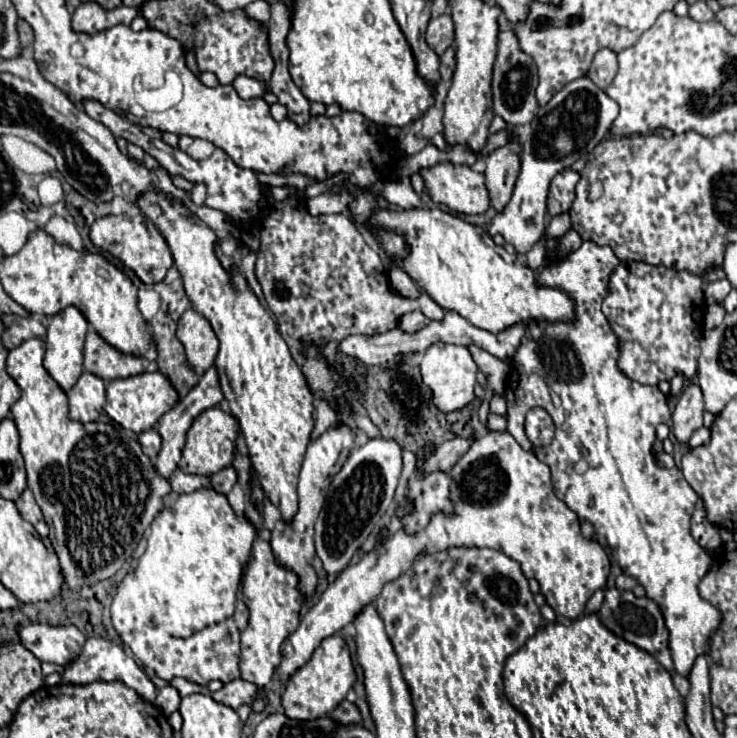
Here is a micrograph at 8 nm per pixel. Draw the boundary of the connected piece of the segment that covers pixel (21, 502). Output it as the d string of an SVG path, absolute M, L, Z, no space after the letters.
M25 489L23 493L21 493L21 497L15 501L15 505L17 505L17 509L19 509L19 513L21 513L21 517L25 519L25 521L29 521L29 523L37 523L37 521L41 521L41 509L39 509L39 505L35 503L35 499L33 499L33 495L31 495L31 491L29 489Z

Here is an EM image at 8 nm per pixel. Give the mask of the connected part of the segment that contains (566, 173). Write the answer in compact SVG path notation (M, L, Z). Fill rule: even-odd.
M563 169L557 173L557 177L551 181L549 187L549 215L559 215L563 211L569 211L573 199L575 199L575 185L579 181L579 173L571 169Z

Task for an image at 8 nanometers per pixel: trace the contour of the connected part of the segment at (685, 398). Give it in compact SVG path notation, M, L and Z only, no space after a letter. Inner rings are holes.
M689 383L677 397L677 407L673 413L673 433L679 441L687 443L691 433L703 427L703 393L697 383Z

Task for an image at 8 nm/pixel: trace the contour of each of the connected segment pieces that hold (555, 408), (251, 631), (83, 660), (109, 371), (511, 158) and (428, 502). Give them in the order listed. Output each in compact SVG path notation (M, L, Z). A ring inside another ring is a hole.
M585 241L577 251L569 253L567 257L563 257L561 261L557 261L555 265L547 265L541 275L539 275L539 285L547 285L547 287L557 287L557 289L563 289L565 293L569 293L569 297L575 301L575 313L577 313L577 319L575 323L571 323L571 329L567 329L565 323L555 323L555 325L539 325L539 333L525 333L523 341L521 341L521 347L517 349L517 355L515 355L515 361L513 361L513 371L511 371L511 381L509 381L509 387L505 391L505 399L507 399L507 431L515 437L515 441L527 449L527 451L533 451L535 455L541 457L543 463L547 463L551 467L551 477L553 477L553 489L555 489L555 495L571 509L575 511L581 519L587 519L593 523L595 527L595 535L593 539L599 541L601 545L609 547L615 561L621 565L623 573L631 575L633 579L637 579L645 591L647 591L647 597L653 599L661 613L663 613L663 619L665 619L665 627L669 631L669 649L671 649L671 657L673 657L673 663L675 663L675 671L683 677L689 677L691 673L691 667L695 663L697 657L701 655L709 655L709 649L711 649L711 637L713 633L719 629L721 625L721 611L707 599L703 599L699 595L699 581L703 579L703 575L707 573L709 565L711 565L711 557L707 555L707 551L691 537L691 529L689 529L689 523L691 523L691 515L693 515L693 509L695 509L695 501L697 501L697 493L691 489L691 485L687 485L683 473L673 467L673 469L665 469L665 467L659 467L657 461L655 461L655 455L653 455L653 441L655 441L655 427L659 423L667 423L671 419L671 413L669 413L669 407L667 407L667 397L655 387L655 385L643 385L643 383L637 383L633 379L629 379L615 363L619 359L619 351L621 351L621 341L619 337L613 333L607 317L603 315L601 311L601 303L603 299L607 297L607 291L609 291L609 275L615 271L615 267L619 265L619 259L615 257L615 253L611 251L611 247L599 247L595 245L593 241ZM531 407L543 407L549 411L549 415L553 417L555 421L555 427L557 427L557 433L555 433L555 439L549 447L533 447L531 441L525 437L525 429L523 429L523 423L525 423L525 415ZM579 461L587 461L587 469L585 471L579 471L577 463Z
M259 529L243 577L243 601L249 609L249 625L241 637L239 671L243 681L249 681L259 687L257 697L251 701L253 713L263 713L269 705L267 697L261 695L261 689L271 681L275 667L281 663L281 645L299 627L299 611L303 605L303 595L299 591L299 575L277 563L275 553L269 545L269 537L269 529Z
M87 637L77 659L69 661L61 673L61 683L73 683L73 685L93 683L93 681L115 681L115 679L119 679L127 687L135 689L145 701L149 701L149 703L155 701L157 691L155 691L155 685L149 681L149 677L137 667L137 663L119 645L115 645L103 637Z
M91 327L87 331L83 355L85 355L85 363L83 363L85 371L89 371L105 381L111 381L117 377L139 375L149 365L149 361L145 357L133 357L133 355L125 355L125 353L113 349Z
M517 137L507 145L491 151L487 155L487 169L485 169L485 185L489 189L491 205L501 211L503 205L511 199L513 185L519 177L521 159L519 159L519 143Z
M427 441L423 447L419 447L417 451L417 469L413 473L413 477L409 477L407 481L407 509L405 515L399 517L401 527L407 535L415 535L419 531L423 531L429 521L433 519L433 515L437 513L445 513L445 515L453 515L455 513L455 505L451 501L451 477L447 471L423 471L421 465L435 453L435 443Z

